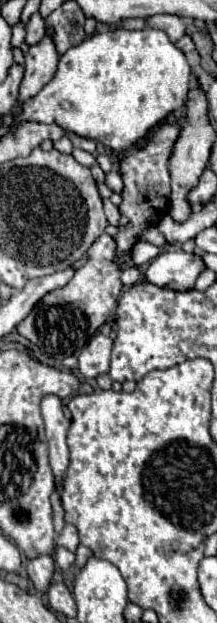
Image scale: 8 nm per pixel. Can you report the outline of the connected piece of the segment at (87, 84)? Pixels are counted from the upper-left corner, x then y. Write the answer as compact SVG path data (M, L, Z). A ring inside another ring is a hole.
M144 28L144 30L114 30L94 34L86 38L82 44L70 48L58 62L58 70L54 78L28 102L22 104L18 116L20 120L36 120L44 124L60 124L66 132L74 132L78 136L86 136L102 142L112 150L124 150L146 136L150 128L154 128L160 120L164 120L170 112L182 108L188 96L190 82L190 64L182 50L178 50L166 32ZM64 102L70 102L72 108L64 108Z

